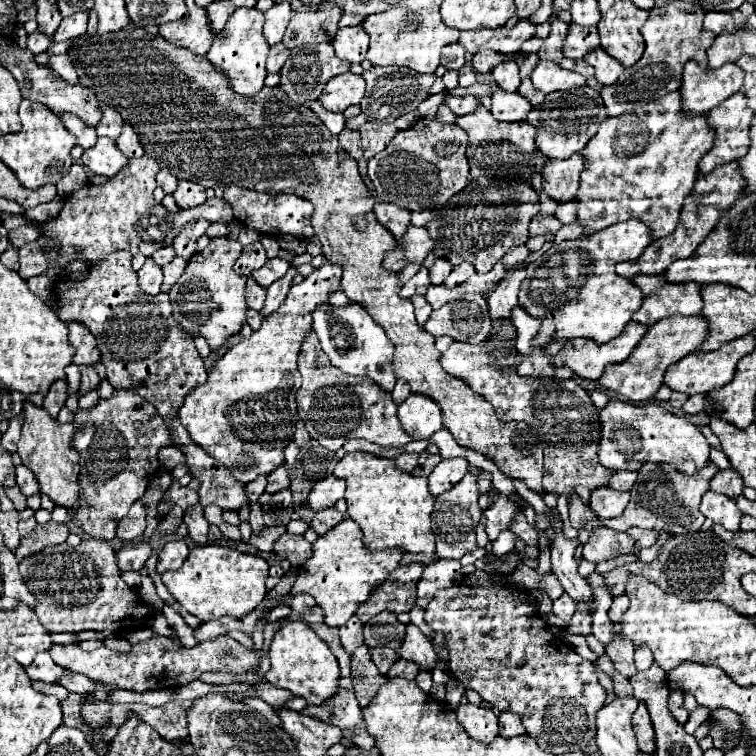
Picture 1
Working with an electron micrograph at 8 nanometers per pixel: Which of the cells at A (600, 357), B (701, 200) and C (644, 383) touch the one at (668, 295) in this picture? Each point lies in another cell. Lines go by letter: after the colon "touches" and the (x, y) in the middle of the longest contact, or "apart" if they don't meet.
A: touches (639, 323)
B: touches (646, 274)
C: touches (672, 315)

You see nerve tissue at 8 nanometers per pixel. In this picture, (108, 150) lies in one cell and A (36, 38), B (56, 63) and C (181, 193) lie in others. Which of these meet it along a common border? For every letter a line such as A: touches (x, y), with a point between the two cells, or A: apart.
A: apart
B: apart
C: apart

